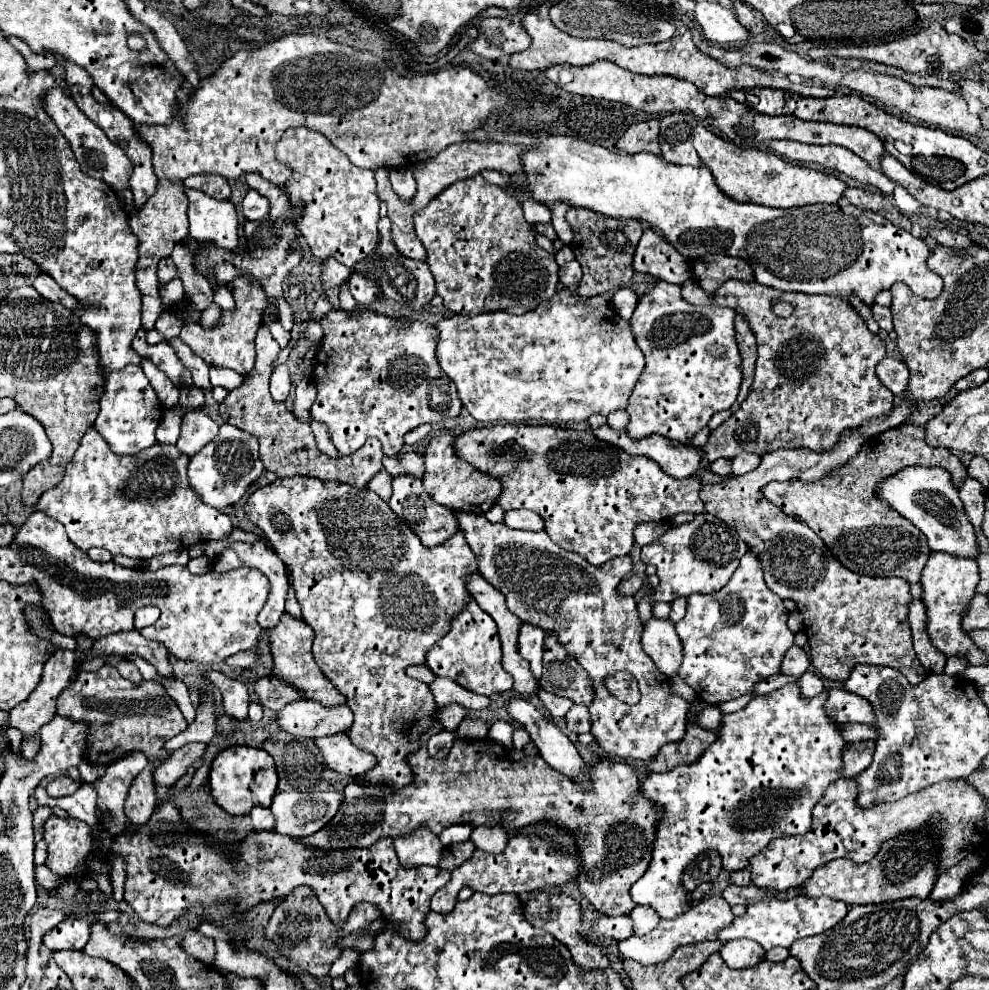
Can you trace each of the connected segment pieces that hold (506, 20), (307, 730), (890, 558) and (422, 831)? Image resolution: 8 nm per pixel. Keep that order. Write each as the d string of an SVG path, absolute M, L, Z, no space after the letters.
M511 11L507 17L487 17L479 21L479 37L471 43L471 51L485 59L499 59L501 55L513 55L517 51L525 51L529 47L529 35L521 27L519 11Z
M295 701L277 711L277 725L297 737L327 737L335 733L347 733L353 715L347 705L327 709L313 701Z
M901 425L901 427L889 429L889 431L869 439L861 447L861 451L845 467L839 467L839 471L833 471L833 475L829 475L817 483L801 483L799 479L797 481L783 481L783 483L773 481L773 483L763 487L763 495L773 505L777 505L785 515L795 517L797 521L803 521L805 525L809 525L847 569L851 569L855 573L877 575L877 577L901 577L907 583L919 583L921 571L923 571L923 567L929 559L929 553L931 553L927 547L927 539L911 521L901 517L887 501L879 499L875 495L875 489L879 487L879 483L883 479L895 475L897 471L901 471L909 465L943 467L951 473L963 473L963 481L967 479L967 471L965 471L963 463L949 449L929 447L925 443L923 435L925 435L925 431L919 425Z
M419 827L413 835L399 835L393 839L399 863L405 869L413 869L419 865L437 865L441 859L441 841L427 827Z

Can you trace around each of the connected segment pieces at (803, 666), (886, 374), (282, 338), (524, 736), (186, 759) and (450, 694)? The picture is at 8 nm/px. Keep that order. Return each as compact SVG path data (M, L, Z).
M793 645L793 647L785 653L785 657L783 657L783 667L781 667L781 671L783 671L785 675L797 675L797 677L801 677L801 675L807 671L807 667L809 667L809 657L807 657L807 653L805 653L801 647Z
M885 357L879 365L877 365L877 377L881 379L881 383L885 387L889 387L895 395L901 395L907 387L909 380L909 370L905 363L901 360L891 357Z
M265 315L265 317L263 317L263 323L271 329L271 335L273 335L273 337L275 337L275 341L281 345L281 349L289 345L289 341L291 341L291 333L289 333L289 331L285 331L285 329L281 327L281 323L271 321L271 319L269 319L269 315Z
M519 727L519 729L513 731L513 747L515 749L523 749L529 741L531 741L531 737L529 737L529 733L527 733L525 727Z
M187 743L185 747L177 749L163 765L159 765L155 769L155 785L161 785L161 787L171 787L175 785L175 781L179 781L187 769L199 761L205 753L207 745L205 743Z
M437 677L431 685L431 691L435 695L435 703L439 709L443 709L449 703L459 703L459 705L469 707L469 709L487 709L491 705L489 697L471 693L465 687L461 687L459 683L445 679L445 677Z

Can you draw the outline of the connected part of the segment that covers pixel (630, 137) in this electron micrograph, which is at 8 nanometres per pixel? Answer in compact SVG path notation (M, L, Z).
M651 119L651 121L643 121L643 123L635 123L631 125L623 137L615 143L617 149L625 151L625 153L655 153L661 155L659 151L659 121Z

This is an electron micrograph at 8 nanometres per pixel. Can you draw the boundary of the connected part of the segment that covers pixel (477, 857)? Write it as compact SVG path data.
M515 835L513 839L509 839L503 853L489 855L477 849L471 859L467 859L461 867L453 869L451 881L431 897L431 909L437 913L453 911L453 905L457 903L457 895L463 889L463 885L465 887L469 885L471 889L487 895L497 895L497 893L521 895L521 893L543 891L543 887L559 887L569 879L575 879L577 873L581 873L579 855L567 855L567 853L555 851L553 845L549 845L547 841L541 841L539 837Z

